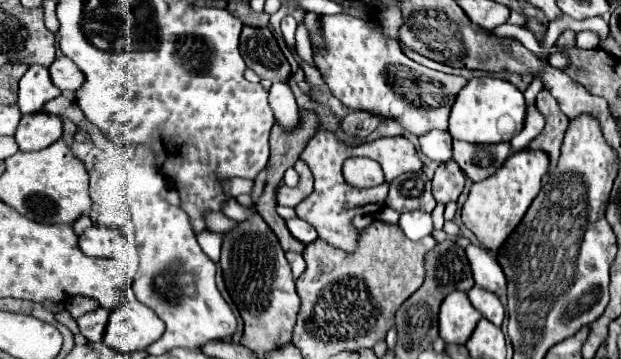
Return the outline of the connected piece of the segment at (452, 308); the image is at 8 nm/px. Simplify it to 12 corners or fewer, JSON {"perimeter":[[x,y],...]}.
{"perimeter":[[464,291],[448,293],[438,315],[446,343],[466,343],[482,315]]}

